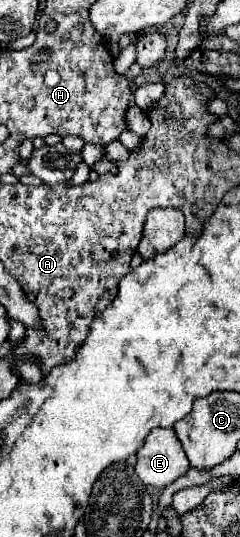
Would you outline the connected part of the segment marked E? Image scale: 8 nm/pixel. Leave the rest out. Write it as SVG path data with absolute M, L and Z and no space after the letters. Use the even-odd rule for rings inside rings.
M154 428L138 450L136 474L146 486L166 488L190 470L174 428Z

